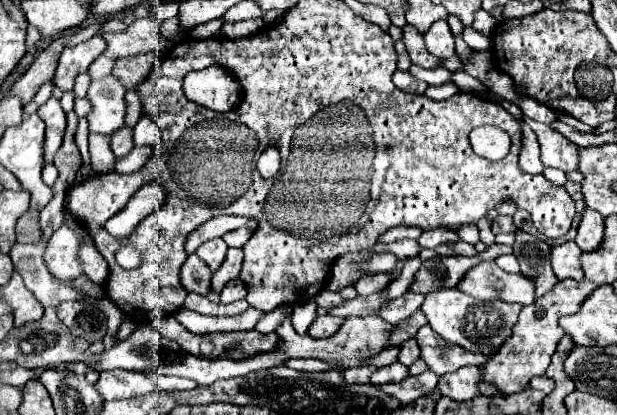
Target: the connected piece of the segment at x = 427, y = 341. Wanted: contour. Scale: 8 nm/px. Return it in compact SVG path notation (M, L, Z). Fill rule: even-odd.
M429 324L419 328L415 340L419 342L421 358L427 362L429 370L437 374L459 370L461 366L485 366L491 358L483 352L471 352L455 344L445 344L445 340L439 338L439 334L435 334Z

